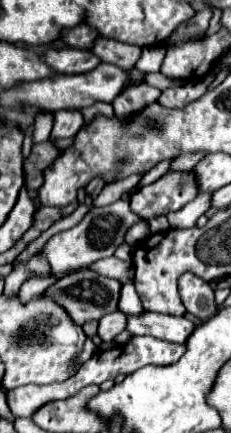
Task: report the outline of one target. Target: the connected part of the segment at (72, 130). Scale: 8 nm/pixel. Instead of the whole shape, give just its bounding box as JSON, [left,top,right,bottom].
[49,110,83,140]

